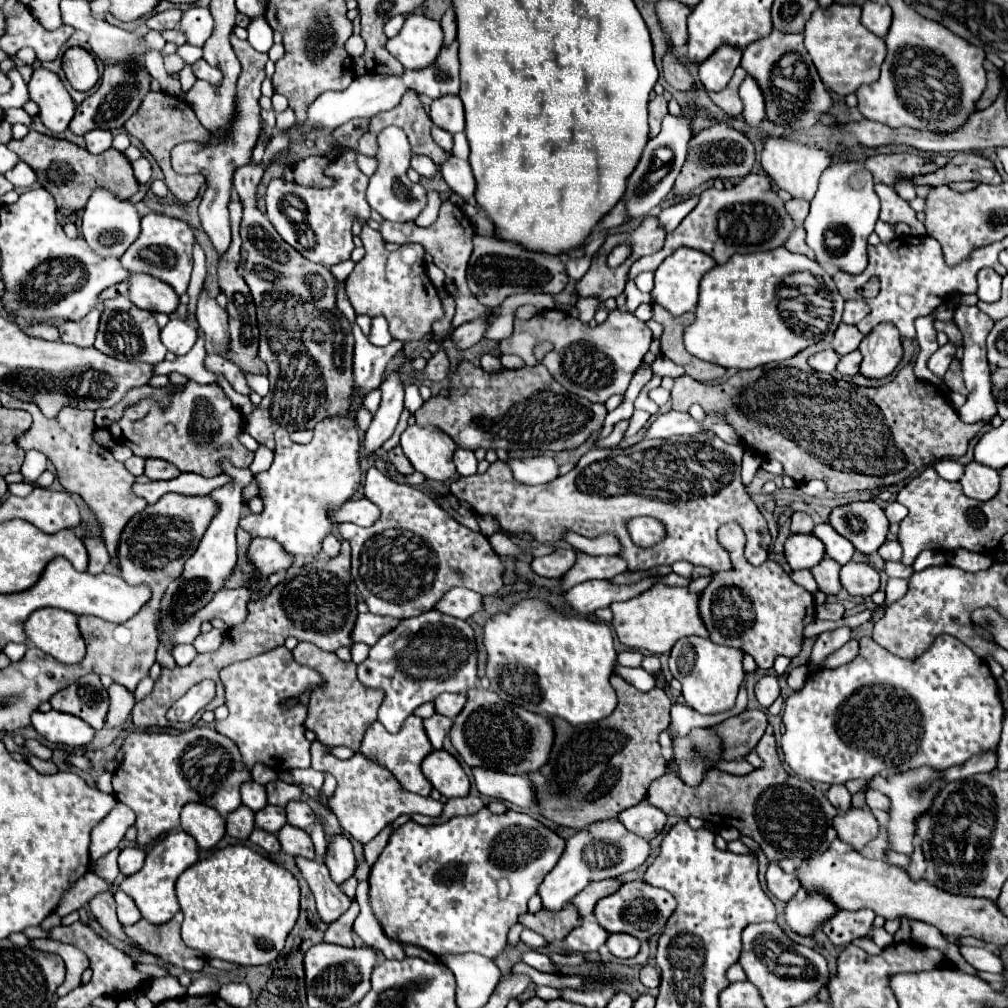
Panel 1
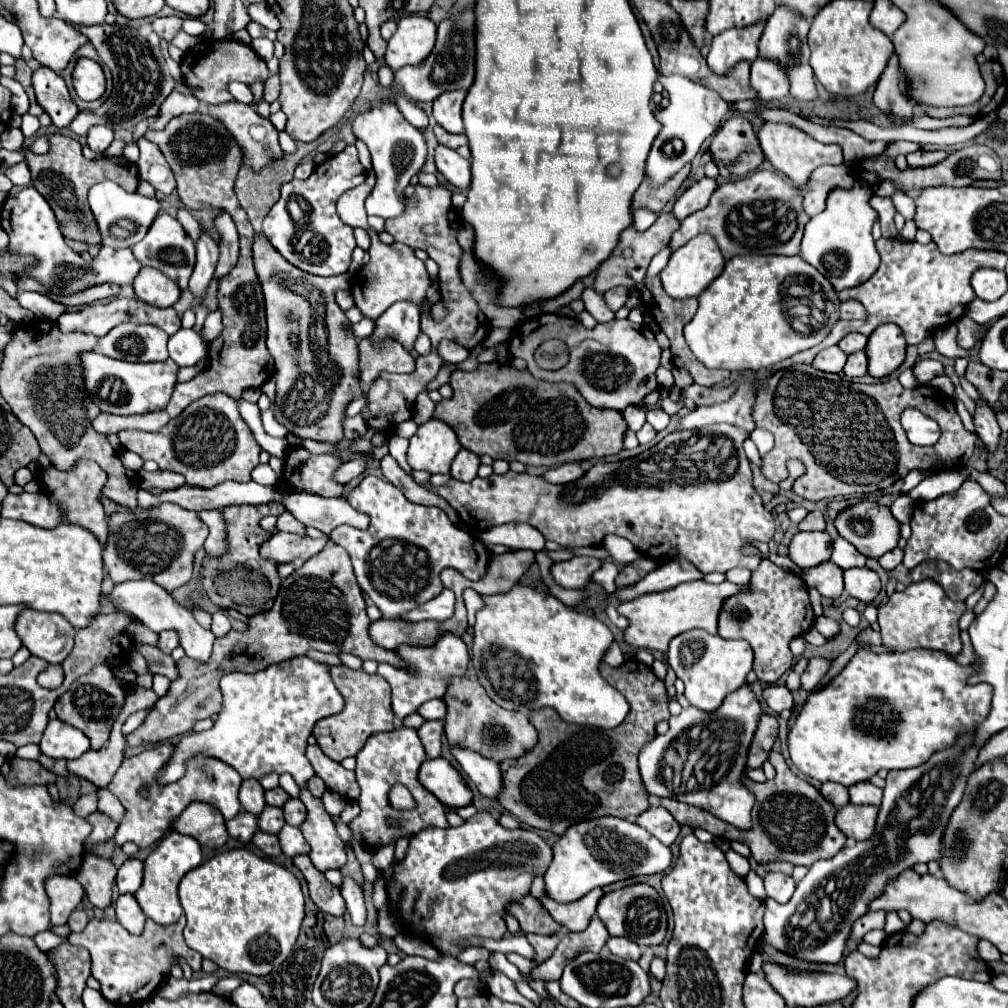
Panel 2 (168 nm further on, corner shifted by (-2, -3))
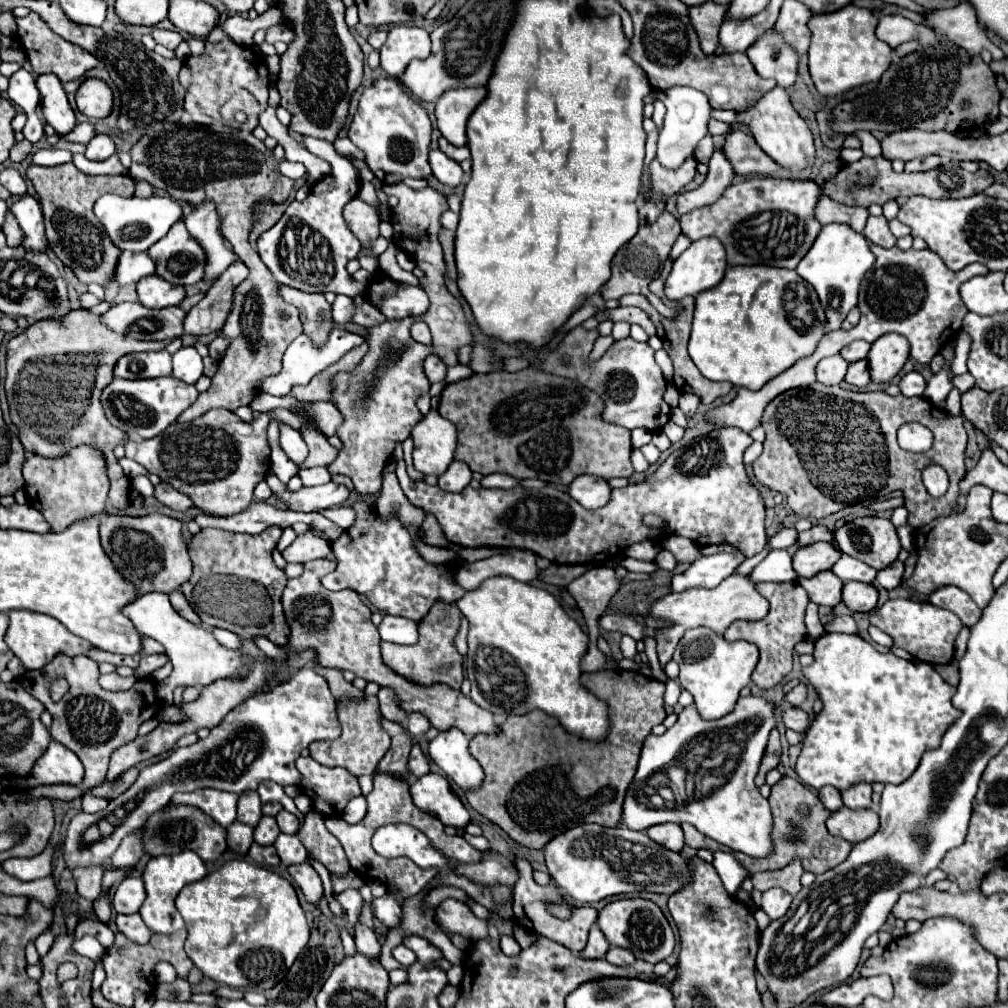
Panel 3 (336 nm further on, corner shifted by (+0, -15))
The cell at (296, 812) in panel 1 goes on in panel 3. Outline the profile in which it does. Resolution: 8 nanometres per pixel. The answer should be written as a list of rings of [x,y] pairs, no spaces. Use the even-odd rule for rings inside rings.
[[[286,810],[278,812],[276,820],[278,820],[278,826],[280,826],[280,830],[282,830],[284,834],[296,834],[296,830],[298,830],[298,826],[300,826],[300,818],[298,818],[296,814],[286,812]]]

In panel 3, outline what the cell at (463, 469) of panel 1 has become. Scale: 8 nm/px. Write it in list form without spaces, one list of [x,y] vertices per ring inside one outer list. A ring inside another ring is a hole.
[[[454,460],[448,470],[438,478],[438,486],[446,492],[462,492],[472,480],[472,470],[466,462]]]

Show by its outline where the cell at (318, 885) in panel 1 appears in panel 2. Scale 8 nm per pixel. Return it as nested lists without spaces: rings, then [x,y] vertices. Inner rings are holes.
[[[304,854],[294,856],[294,864],[304,874],[306,882],[308,882],[308,892],[310,892],[310,898],[314,900],[314,904],[322,912],[328,912],[332,916],[342,916],[346,908],[344,908],[344,898],[340,896],[340,890],[324,878],[324,874],[312,864],[312,860],[308,860],[308,856],[304,856]]]

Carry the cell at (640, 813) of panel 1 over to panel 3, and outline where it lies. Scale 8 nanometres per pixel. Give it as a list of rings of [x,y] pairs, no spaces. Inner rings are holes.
[[[658,824],[658,826],[646,828],[644,832],[648,838],[652,838],[654,842],[662,844],[668,850],[680,852],[684,846],[684,836],[682,836],[680,824]]]

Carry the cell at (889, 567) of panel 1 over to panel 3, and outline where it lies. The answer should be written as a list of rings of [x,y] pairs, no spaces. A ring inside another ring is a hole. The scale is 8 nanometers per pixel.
[[[942,586],[938,590],[934,590],[928,600],[934,604],[934,606],[940,606],[944,610],[950,610],[954,612],[966,626],[972,626],[974,622],[980,620],[980,610],[978,606],[974,604],[974,600],[964,592],[960,590],[958,586]]]

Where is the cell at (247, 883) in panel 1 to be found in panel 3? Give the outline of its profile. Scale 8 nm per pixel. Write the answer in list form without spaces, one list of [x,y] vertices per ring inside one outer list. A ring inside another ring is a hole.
[[[230,860],[206,878],[186,884],[176,898],[176,908],[188,928],[184,950],[190,960],[208,978],[232,988],[250,988],[256,992],[272,988],[282,976],[286,976],[310,936],[306,916],[292,884],[274,871],[270,872],[269,868],[254,866],[244,860]]]

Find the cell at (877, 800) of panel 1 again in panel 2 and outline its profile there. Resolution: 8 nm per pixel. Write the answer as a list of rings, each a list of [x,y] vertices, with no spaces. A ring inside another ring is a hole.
[[[860,782],[860,784],[852,784],[848,788],[850,792],[850,802],[852,804],[872,804],[872,806],[880,806],[882,802],[882,790],[870,782]]]

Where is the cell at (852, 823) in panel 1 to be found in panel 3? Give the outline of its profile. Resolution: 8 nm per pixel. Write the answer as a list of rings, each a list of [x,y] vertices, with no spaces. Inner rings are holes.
[[[844,806],[832,812],[826,824],[832,836],[840,836],[854,846],[878,830],[878,814],[874,810],[848,810]]]

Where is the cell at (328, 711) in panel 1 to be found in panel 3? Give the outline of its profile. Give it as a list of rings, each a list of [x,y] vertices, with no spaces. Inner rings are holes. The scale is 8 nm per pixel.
[[[362,696],[358,700],[348,698],[336,702],[337,717],[342,728],[342,736],[336,740],[318,740],[308,746],[310,756],[322,766],[342,766],[354,776],[372,774],[378,768],[378,762],[390,748],[390,736],[382,728],[382,714],[376,696]]]

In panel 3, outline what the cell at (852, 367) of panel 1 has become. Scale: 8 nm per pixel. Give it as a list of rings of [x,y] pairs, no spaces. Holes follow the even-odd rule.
[[[858,360],[854,364],[850,364],[848,368],[848,374],[844,378],[848,384],[852,386],[858,386],[858,388],[864,388],[868,382],[870,382],[870,372],[868,372],[868,362],[866,360]]]

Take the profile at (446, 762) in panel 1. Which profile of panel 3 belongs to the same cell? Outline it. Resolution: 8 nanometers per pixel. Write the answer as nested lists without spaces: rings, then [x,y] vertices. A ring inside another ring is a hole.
[[[426,774],[410,784],[410,794],[414,804],[436,816],[442,824],[462,830],[470,822],[470,814],[452,792],[448,780],[440,774]]]

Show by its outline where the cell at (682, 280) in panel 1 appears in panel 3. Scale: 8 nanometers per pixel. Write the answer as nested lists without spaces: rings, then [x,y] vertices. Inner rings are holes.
[[[702,238],[692,242],[686,252],[672,264],[672,272],[666,280],[664,294],[670,300],[682,300],[696,296],[708,288],[714,288],[726,270],[726,252],[720,240]]]

